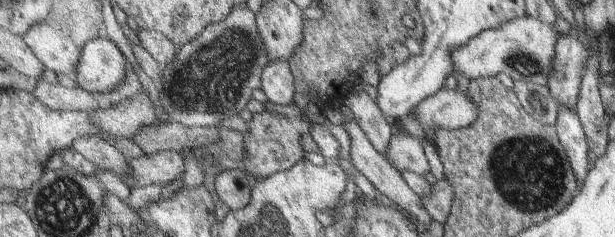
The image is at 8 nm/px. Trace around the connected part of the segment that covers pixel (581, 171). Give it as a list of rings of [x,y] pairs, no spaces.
[[[557,106],[557,117],[553,127],[554,132],[561,141],[566,158],[569,159],[570,168],[573,170],[575,182],[579,189],[588,174],[588,147],[586,139],[574,111]]]

